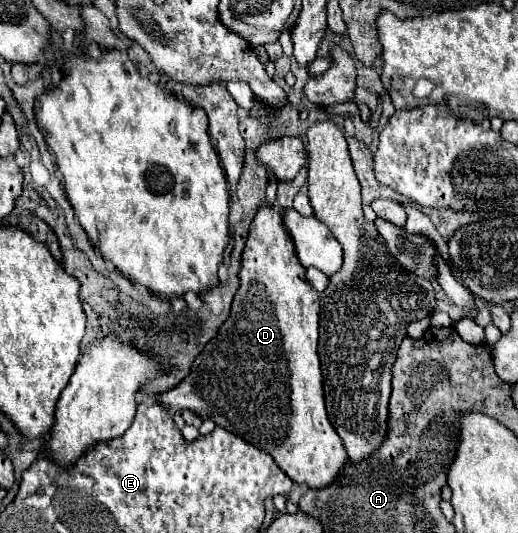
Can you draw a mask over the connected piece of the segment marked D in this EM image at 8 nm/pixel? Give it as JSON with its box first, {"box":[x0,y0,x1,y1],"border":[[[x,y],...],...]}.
{"box":[160,204,348,488],"border":[[[260,204],[248,230],[248,242],[242,254],[240,290],[232,302],[228,320],[218,334],[194,358],[188,376],[174,388],[160,394],[160,404],[176,410],[192,410],[202,420],[214,420],[216,426],[238,434],[256,448],[268,452],[274,462],[300,486],[320,488],[336,478],[340,466],[348,460],[340,436],[332,430],[324,406],[322,372],[318,362],[318,312],[320,296],[306,280],[306,268],[298,262],[294,242],[282,222],[282,210]]]}

